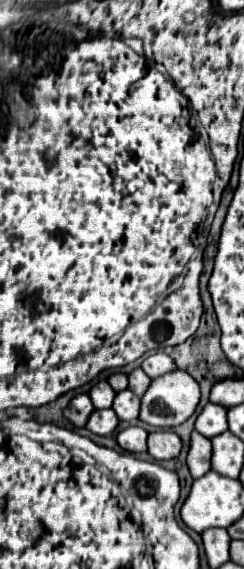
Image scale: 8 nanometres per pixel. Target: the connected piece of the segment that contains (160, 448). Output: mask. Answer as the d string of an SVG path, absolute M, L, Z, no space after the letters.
M154 431L148 435L148 453L158 461L178 457L180 449L182 449L182 441L172 431Z

